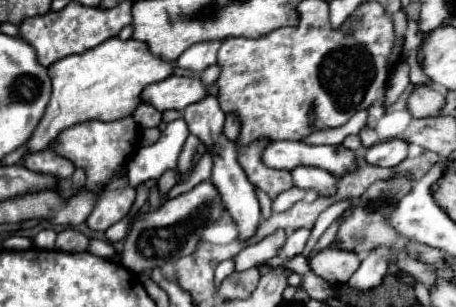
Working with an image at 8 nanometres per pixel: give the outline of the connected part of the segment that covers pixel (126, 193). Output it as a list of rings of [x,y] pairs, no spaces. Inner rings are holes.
[[[126,177],[112,179],[100,193],[94,211],[86,219],[86,225],[92,231],[106,231],[110,225],[118,223],[132,207],[136,189],[132,189]]]

